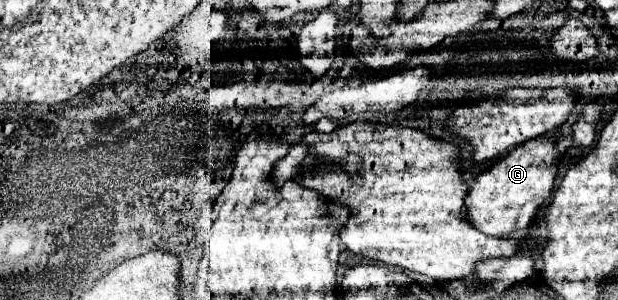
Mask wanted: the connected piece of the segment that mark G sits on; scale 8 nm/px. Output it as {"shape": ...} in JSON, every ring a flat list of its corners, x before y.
{"shape":[[531,139,497,159,469,183,469,191,465,195,467,221,479,231,497,237,505,237,511,231,529,227,537,209,553,189,557,161,559,153,549,139]]}

